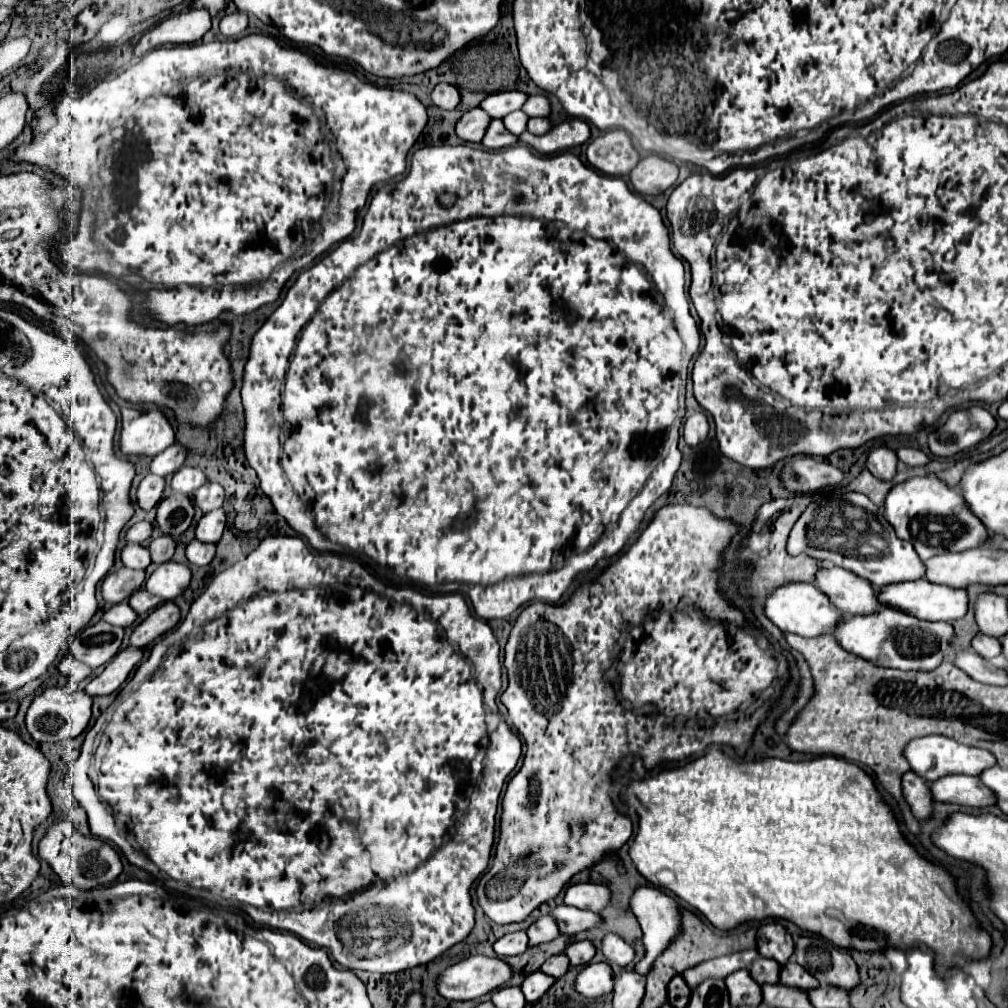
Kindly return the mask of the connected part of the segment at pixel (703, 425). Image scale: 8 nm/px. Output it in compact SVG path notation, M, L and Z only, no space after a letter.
M704 412L692 414L684 424L684 440L688 446L696 446L704 442L708 436L708 418Z

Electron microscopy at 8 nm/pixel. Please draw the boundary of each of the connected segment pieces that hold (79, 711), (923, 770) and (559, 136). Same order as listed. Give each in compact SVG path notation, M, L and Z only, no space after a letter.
M56 686L56 688L42 690L32 700L26 712L26 728L36 742L52 744L52 742L62 742L80 736L90 722L90 716L92 716L92 698L86 692L68 686Z
M940 734L912 738L906 744L906 748L904 748L904 758L908 760L912 772L920 774L928 782L932 782L934 778L940 778L942 774L970 774L970 776L978 776L982 770L986 770L986 768L996 764L994 754L990 754L988 750L966 746L966 744L956 742L954 738L940 736Z
M568 120L568 122L554 126L550 132L542 136L524 132L520 136L520 142L532 146L540 154L556 154L574 146L580 146L588 138L590 138L590 126L584 120Z

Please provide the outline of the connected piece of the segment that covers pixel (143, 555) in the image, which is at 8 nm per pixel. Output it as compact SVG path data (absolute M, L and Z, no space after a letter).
M126 544L122 548L122 562L126 568L148 568L150 564L150 554L142 544Z

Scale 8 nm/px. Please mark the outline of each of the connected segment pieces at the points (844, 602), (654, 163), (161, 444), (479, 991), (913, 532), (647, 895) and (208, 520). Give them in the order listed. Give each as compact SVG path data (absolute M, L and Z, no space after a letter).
M820 568L814 586L822 590L832 606L836 606L842 614L872 614L874 610L880 608L874 590L866 580L858 578L856 574L850 574L848 570L842 568Z
M650 154L642 158L630 172L634 190L642 196L656 196L668 190L678 178L678 166L666 158Z
M122 408L122 432L120 432L120 452L124 456L156 456L174 444L174 430L166 416L158 410L136 410Z
M470 956L438 974L436 990L446 1000L476 1000L500 988L512 976L500 958Z
M916 476L896 484L884 498L886 520L894 526L898 538L914 544L922 560L942 552L962 552L980 546L990 534L986 526L968 510L962 496L936 476Z
M638 886L632 896L630 896L630 912L636 916L636 920L642 926L642 944L644 944L644 958L634 966L634 970L638 974L648 974L654 958L658 954L662 954L662 950L666 948L666 942L670 942L670 938L674 938L674 934L678 934L678 904L674 898L666 896L662 890L654 888L654 886Z
M218 508L214 512L208 512L208 514L204 514L200 518L200 522L196 526L196 538L200 542L212 542L212 544L216 544L222 538L224 526L226 526L226 516L224 516L222 508Z

